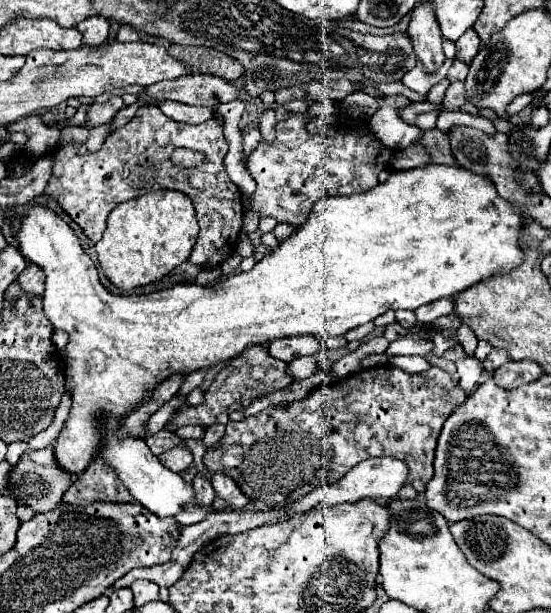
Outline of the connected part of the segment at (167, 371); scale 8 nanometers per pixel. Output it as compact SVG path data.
M425 165L425 167L417 167L417 169L407 169L407 171L393 171L389 175L389 179L385 183L379 183L375 189L369 189L369 193L359 193L359 195L335 195L335 197L323 197L315 203L315 207L311 209L305 225L301 225L293 235L289 235L287 239L283 239L275 249L271 249L261 261L255 263L255 267L251 271L239 271L235 275L229 275L225 281L217 283L217 285L195 285L195 283L183 283L183 285L175 285L173 289L163 289L163 291L155 291L149 295L113 295L109 293L101 283L99 283L99 275L97 275L97 267L93 265L93 261L89 259L89 255L83 251L79 239L75 237L75 233L71 231L71 227L53 211L49 211L47 207L41 205L33 205L29 209L29 215L23 217L21 221L21 231L19 231L19 243L21 243L21 253L35 265L39 265L45 275L45 295L43 295L43 311L49 317L49 321L55 325L55 329L63 329L65 333L69 333L69 343L63 349L63 355L67 359L67 371L65 371L65 389L71 395L71 411L69 411L69 419L65 421L55 445L53 445L53 453L55 453L55 461L57 465L71 475L79 475L83 473L91 461L95 459L95 455L99 453L101 445L103 445L103 435L105 431L101 429L99 419L103 415L111 415L117 423L121 423L131 411L135 411L135 407L139 407L139 403L157 387L161 385L165 379L169 379L171 375L191 375L195 371L201 369L211 369L219 363L231 361L235 357L239 357L247 347L251 345L265 345L271 343L275 339L281 337L297 337L297 335L345 335L347 331L365 325L369 321L373 321L377 315L385 313L387 309L417 309L425 303L437 301L437 299L445 299L445 297L453 297L455 293L465 291L467 287L475 285L477 281L483 281L495 273L505 273L507 269L515 269L521 261L523 261L523 251L519 247L519 231L521 231L521 221L525 219L525 215L521 213L521 209L517 205L509 205L509 201L501 199L497 195L497 191L493 189L493 183L487 177L481 177L477 173L469 173L463 167L441 167L441 165Z

